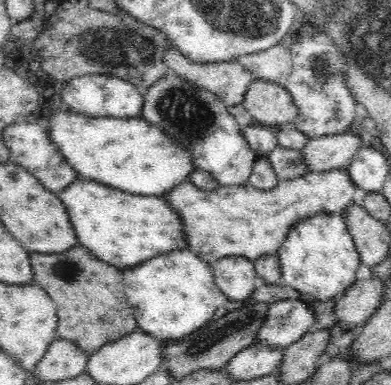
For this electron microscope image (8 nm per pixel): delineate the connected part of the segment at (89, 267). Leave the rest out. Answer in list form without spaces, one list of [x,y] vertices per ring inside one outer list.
[[[77,244],[64,254],[40,254],[32,252],[30,258],[32,258],[32,266],[34,266],[34,284],[44,288],[54,298],[54,304],[58,306],[58,326],[55,332],[57,338],[76,343],[78,348],[90,356],[97,350],[100,350],[100,346],[118,340],[126,332],[131,333],[137,326],[134,324],[134,316],[132,316],[130,306],[126,304],[124,298],[120,298],[124,288],[116,288],[116,286],[108,284],[110,280],[118,282],[116,270],[106,268],[100,260],[92,258],[88,252],[82,245]]]

